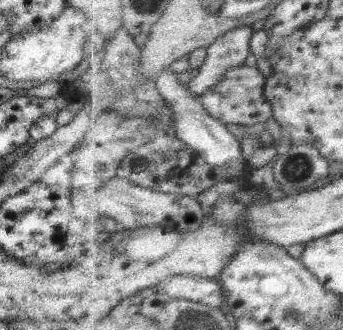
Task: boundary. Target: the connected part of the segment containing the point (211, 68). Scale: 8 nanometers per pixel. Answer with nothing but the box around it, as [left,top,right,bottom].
[189,26,253,96]

